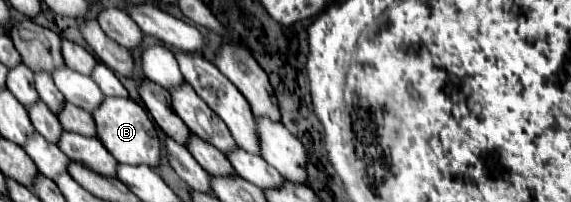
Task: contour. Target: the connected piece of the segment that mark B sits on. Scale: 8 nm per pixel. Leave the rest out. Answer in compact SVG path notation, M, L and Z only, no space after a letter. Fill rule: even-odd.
M105 98L103 104L93 112L97 124L97 136L103 146L115 156L119 164L145 164L149 168L159 168L161 160L161 144L149 114L129 98ZM157 138L157 146L155 144Z

